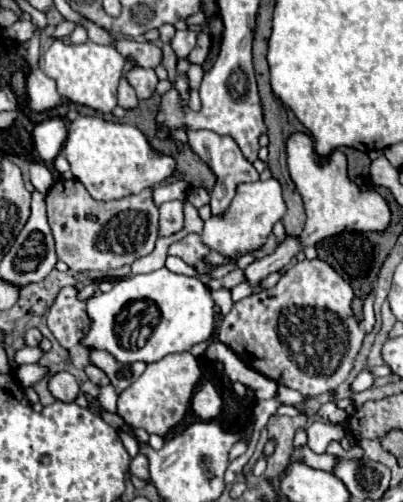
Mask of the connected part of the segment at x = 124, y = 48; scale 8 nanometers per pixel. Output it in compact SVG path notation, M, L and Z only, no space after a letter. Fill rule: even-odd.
M119 38L113 44L123 56L131 56L137 66L141 68L157 68L163 60L161 48L151 44L151 42L135 42L135 40L125 40Z

